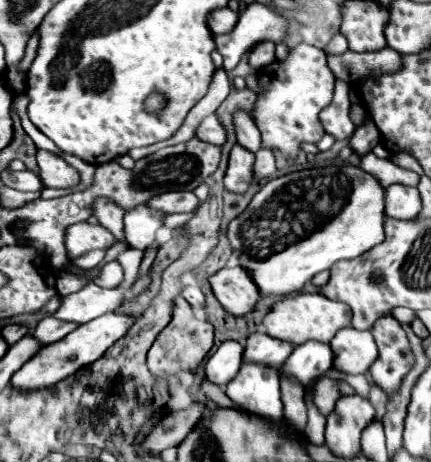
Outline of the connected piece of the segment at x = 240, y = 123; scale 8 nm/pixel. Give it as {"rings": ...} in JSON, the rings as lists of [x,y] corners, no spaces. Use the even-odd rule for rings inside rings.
{"rings":[[[234,111],[232,113],[232,125],[236,131],[236,139],[242,147],[246,147],[252,153],[256,153],[262,147],[260,145],[260,131],[246,111]]]}

